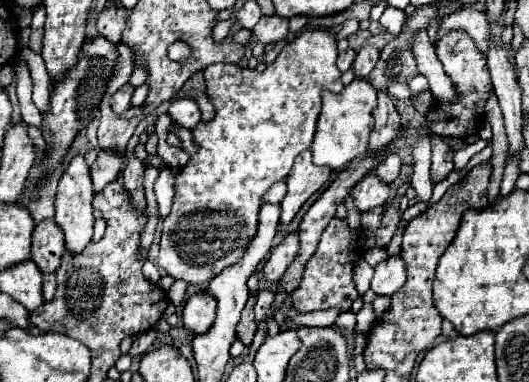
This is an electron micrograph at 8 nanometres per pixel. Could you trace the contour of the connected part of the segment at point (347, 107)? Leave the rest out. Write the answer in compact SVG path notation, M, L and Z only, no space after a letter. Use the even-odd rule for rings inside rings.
M353 79L341 93L323 91L323 109L317 119L317 131L311 145L313 163L331 169L341 169L351 159L367 153L369 133L373 129L373 109L377 105L377 91L367 79Z

